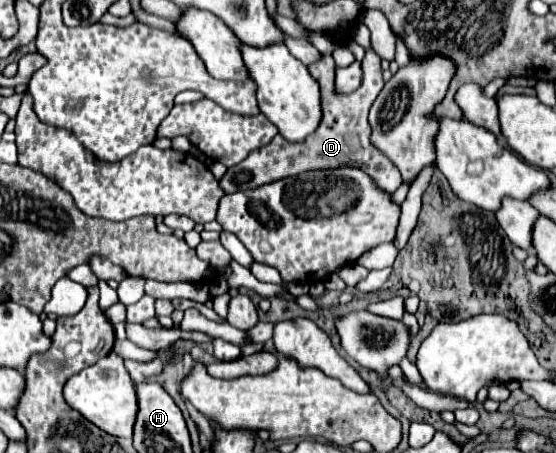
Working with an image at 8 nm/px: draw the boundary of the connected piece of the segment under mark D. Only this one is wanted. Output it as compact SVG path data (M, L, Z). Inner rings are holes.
M364 24L354 26L350 30L350 37L366 49L366 56L362 60L364 80L362 80L360 88L348 96L340 96L334 92L334 60L332 60L332 56L308 66L308 72L320 84L320 96L322 96L322 112L324 114L322 114L318 128L304 142L292 144L292 142L280 138L280 134L278 134L268 146L252 150L244 162L228 168L228 172L220 180L220 184L224 186L226 192L258 188L258 186L264 186L264 184L270 184L270 182L276 182L276 180L282 180L288 176L298 176L302 172L334 170L334 168L346 168L346 166L368 168L368 176L372 178L372 182L388 194L392 194L402 184L400 172L396 170L396 166L392 166L392 162L388 162L388 158L384 158L378 150L372 150L372 144L370 144L372 128L368 124L368 110L384 86L380 58L370 50L370 30Z

